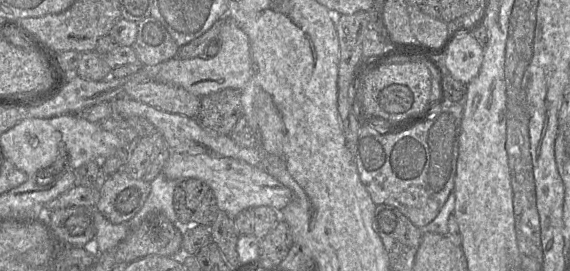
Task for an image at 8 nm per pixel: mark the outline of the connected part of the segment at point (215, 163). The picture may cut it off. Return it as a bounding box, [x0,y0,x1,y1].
[161,152,292,217]

